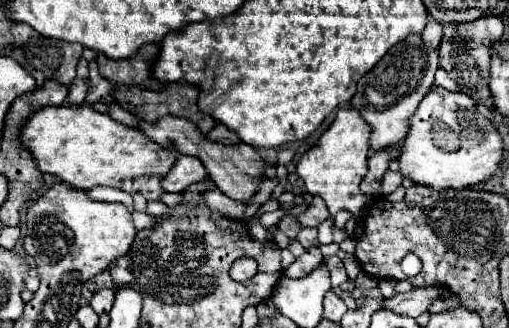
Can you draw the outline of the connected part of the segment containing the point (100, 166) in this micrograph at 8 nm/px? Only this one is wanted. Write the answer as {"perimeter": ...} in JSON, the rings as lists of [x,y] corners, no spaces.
{"perimeter":[[[90,104],[42,108],[26,122],[26,126],[20,132],[20,138],[22,138],[22,144],[28,146],[28,150],[34,154],[34,160],[38,162],[38,168],[42,174],[52,174],[72,188],[88,190],[92,186],[102,184],[102,186],[120,188],[130,194],[140,192],[146,200],[160,200],[162,198],[162,194],[164,194],[162,176],[170,170],[171,165],[174,165],[180,155],[174,148],[171,152],[171,148],[165,149],[154,143],[148,136],[144,136],[138,128],[116,122],[108,114],[94,110]]]}

